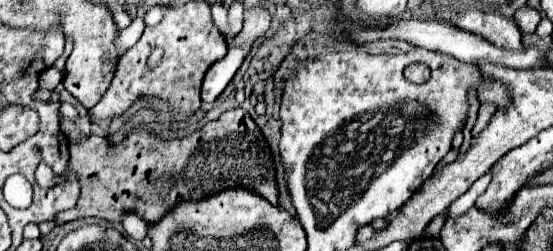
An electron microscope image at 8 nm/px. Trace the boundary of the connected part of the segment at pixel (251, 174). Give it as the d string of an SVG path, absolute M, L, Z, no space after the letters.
M243 108L221 114L219 120L205 124L187 138L161 140L139 130L131 132L119 144L109 144L105 138L91 134L79 142L71 142L69 154L71 170L79 176L81 196L75 208L57 214L57 224L89 216L119 222L123 212L135 212L153 224L175 202L207 198L227 188L247 188L279 204L273 158L261 130Z

